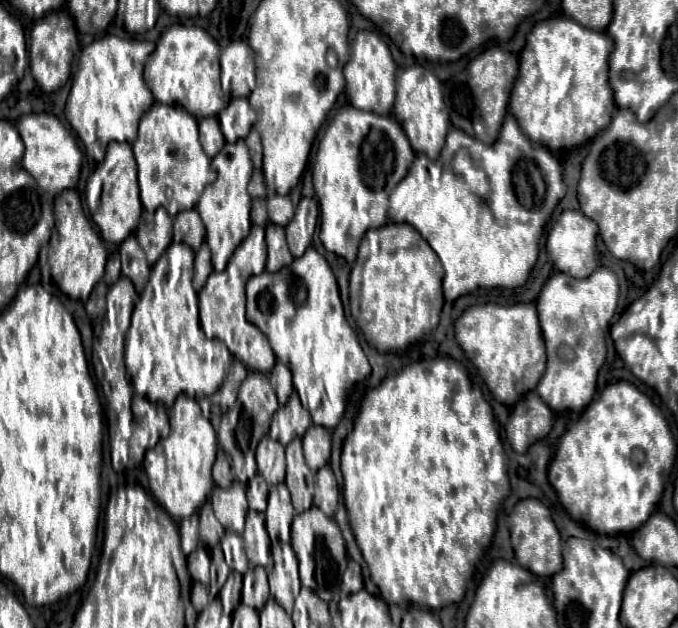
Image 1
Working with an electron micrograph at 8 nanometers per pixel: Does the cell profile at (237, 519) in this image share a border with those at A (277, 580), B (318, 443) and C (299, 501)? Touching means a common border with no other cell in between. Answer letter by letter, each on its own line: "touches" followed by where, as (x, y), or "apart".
A: apart
B: apart
C: apart

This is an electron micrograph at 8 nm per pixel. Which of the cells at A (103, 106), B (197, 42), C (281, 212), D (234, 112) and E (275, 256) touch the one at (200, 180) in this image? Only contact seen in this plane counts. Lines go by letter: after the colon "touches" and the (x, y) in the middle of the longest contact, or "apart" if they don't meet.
A: touches (138, 122)
B: touches (180, 106)
C: apart
D: apart
E: apart

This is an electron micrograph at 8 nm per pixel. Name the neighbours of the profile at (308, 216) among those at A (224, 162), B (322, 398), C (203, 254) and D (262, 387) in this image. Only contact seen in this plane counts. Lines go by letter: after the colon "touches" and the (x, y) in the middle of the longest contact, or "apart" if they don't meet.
A: apart
B: touches (303, 252)
C: apart
D: apart

